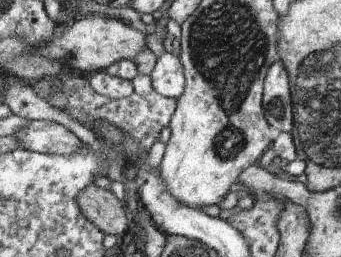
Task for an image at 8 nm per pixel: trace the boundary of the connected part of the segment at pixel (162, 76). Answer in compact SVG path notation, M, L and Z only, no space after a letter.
M166 51L157 60L155 71L150 75L153 89L178 100L186 87L186 70L181 58Z

